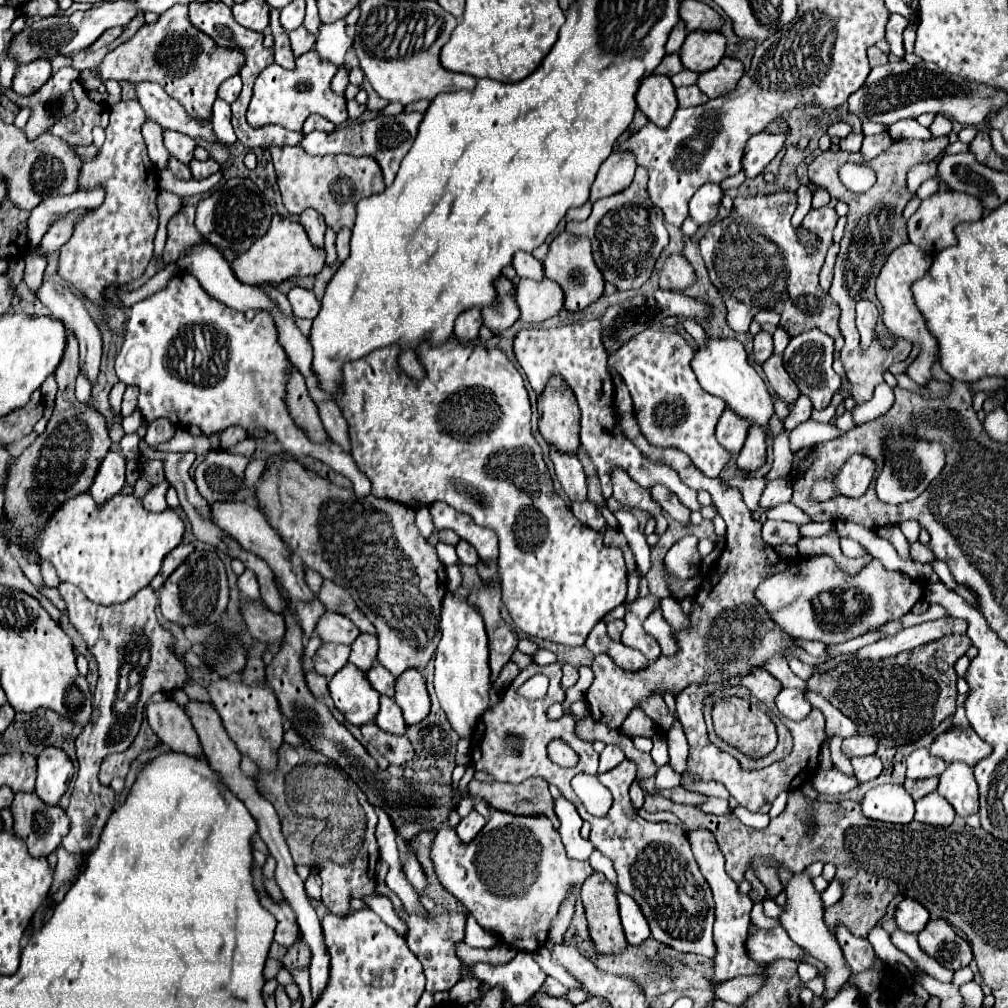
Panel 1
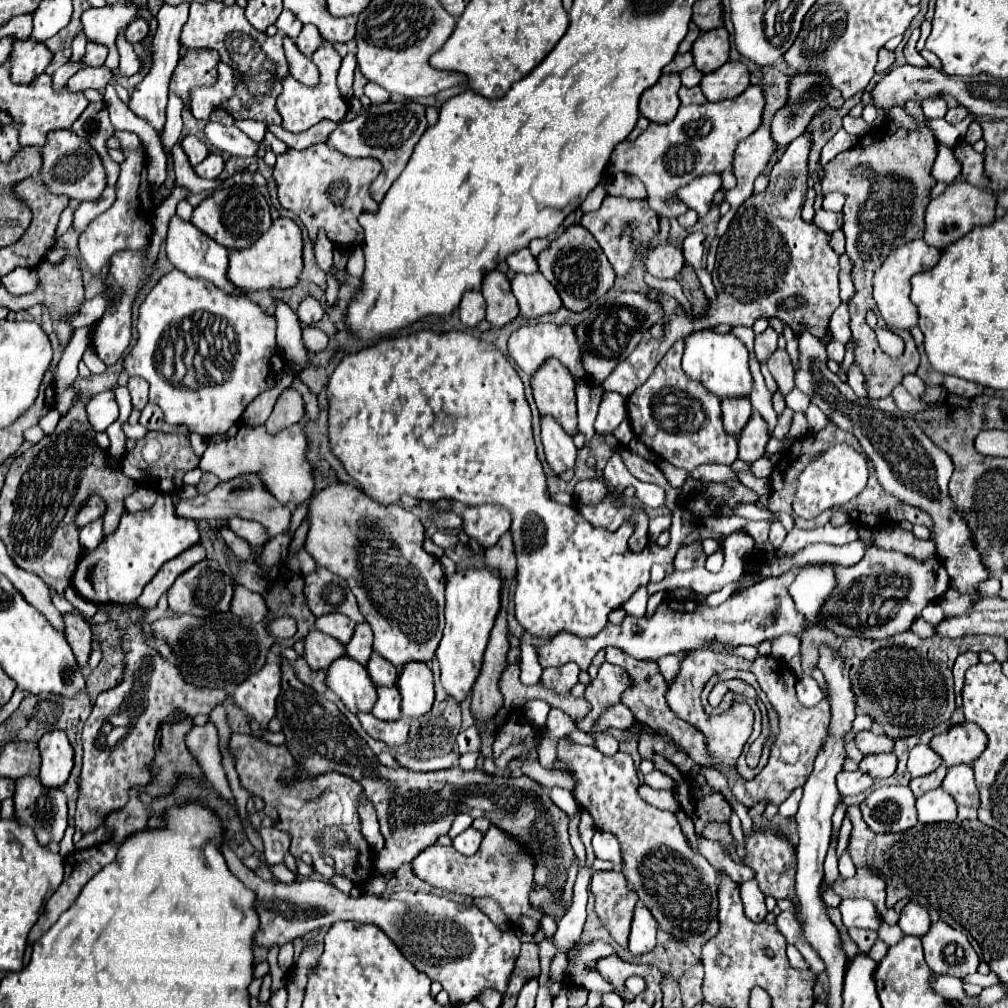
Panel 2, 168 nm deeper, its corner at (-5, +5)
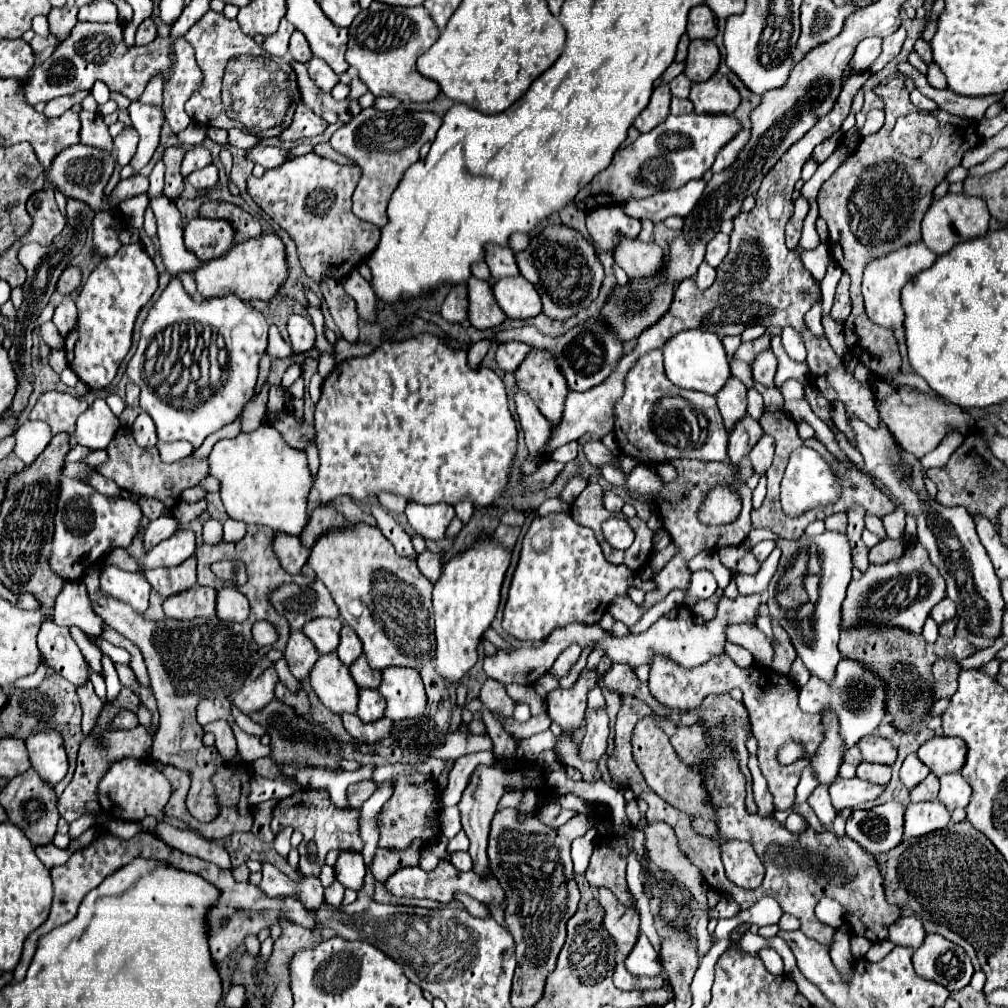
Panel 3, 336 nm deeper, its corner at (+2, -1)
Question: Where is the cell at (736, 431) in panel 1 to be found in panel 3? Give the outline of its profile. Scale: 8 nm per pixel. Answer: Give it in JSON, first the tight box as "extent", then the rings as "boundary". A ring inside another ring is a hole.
{"extent":[717,377,747,431],"boundary":[[[731,377],[717,393],[717,405],[723,415],[725,427],[731,431],[747,409],[747,387],[737,377]]]}

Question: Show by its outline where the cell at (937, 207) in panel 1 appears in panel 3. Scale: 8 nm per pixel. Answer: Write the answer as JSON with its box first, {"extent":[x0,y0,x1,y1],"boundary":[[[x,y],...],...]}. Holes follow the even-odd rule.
{"extent":[923,193,989,255],"boundary":[[[947,193],[941,199],[933,201],[933,205],[929,207],[929,211],[923,217],[923,243],[935,251],[937,255],[945,255],[949,253],[957,243],[969,241],[973,237],[981,237],[987,233],[989,227],[989,211],[987,205],[983,203],[983,199],[977,197],[967,197],[963,193],[955,195],[955,193]]]}

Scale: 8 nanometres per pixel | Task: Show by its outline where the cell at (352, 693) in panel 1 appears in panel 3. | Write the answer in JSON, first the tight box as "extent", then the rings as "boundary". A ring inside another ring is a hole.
{"extent":[311,653,357,713],"boundary":[[[337,653],[321,655],[311,669],[311,687],[319,701],[333,713],[355,713],[357,687],[349,675],[349,667],[337,659]]]}

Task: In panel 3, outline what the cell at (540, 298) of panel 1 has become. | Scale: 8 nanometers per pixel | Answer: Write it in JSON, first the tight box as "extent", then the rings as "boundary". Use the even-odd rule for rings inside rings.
{"extent":[493,275,541,319],"boundary":[[[521,275],[499,279],[493,285],[493,295],[509,319],[531,319],[541,313],[541,299],[535,287]]]}

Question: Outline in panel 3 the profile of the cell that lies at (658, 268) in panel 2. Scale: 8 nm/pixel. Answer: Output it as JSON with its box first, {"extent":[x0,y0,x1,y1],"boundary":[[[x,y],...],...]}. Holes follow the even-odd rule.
{"extent":[613,237,663,279],"boundary":[[[621,237],[613,249],[615,263],[633,279],[655,275],[663,263],[663,249],[657,243],[641,243],[639,239]]]}

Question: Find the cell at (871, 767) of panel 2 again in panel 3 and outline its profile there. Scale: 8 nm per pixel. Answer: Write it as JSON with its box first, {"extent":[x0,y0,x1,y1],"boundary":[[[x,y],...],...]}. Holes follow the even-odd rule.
{"extent":[857,761,891,785],"boundary":[[[863,761],[857,767],[857,777],[865,779],[865,781],[871,781],[871,783],[877,783],[877,785],[887,785],[889,779],[891,779],[891,767]]]}

